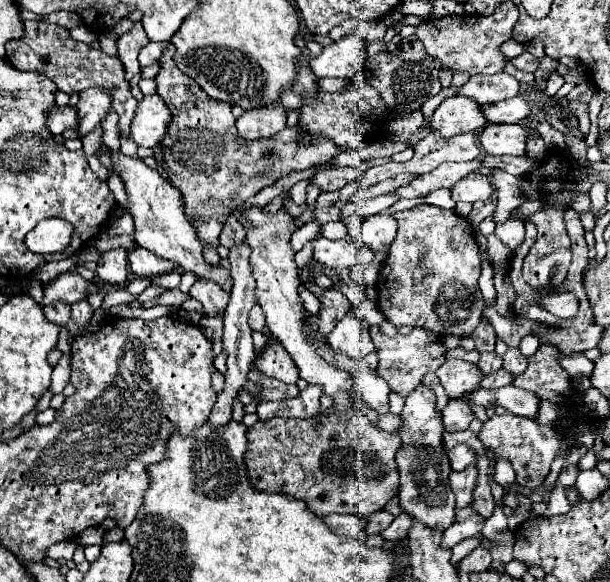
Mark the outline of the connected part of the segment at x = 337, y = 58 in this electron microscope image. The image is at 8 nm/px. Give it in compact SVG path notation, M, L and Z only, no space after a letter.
M342 37L310 59L310 69L316 77L350 79L360 72L366 61L366 43L358 37Z

